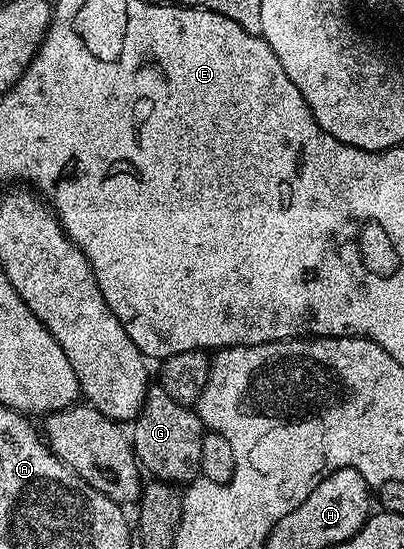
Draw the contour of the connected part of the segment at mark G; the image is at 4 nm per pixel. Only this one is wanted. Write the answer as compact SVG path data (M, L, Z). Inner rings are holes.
M158 386L148 387L147 397L139 415L133 421L129 435L135 446L139 463L154 479L176 486L186 486L200 475L201 442L205 435L203 421L194 407L173 402L169 394ZM148 468L148 469L147 469Z

